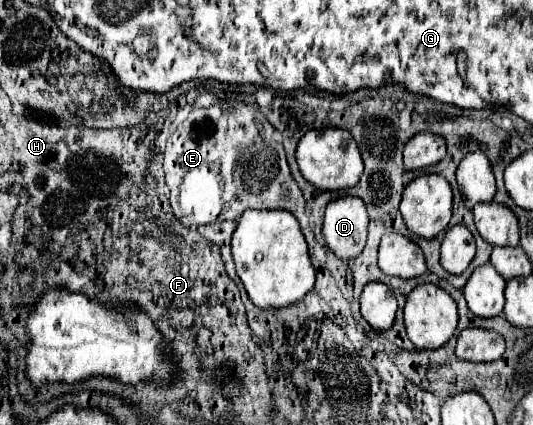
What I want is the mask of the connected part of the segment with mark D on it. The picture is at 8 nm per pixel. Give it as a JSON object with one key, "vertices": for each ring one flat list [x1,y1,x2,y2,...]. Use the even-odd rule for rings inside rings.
{"vertices":[[338,197,324,211,322,235,338,259,356,259,366,245,368,213,360,197]]}

